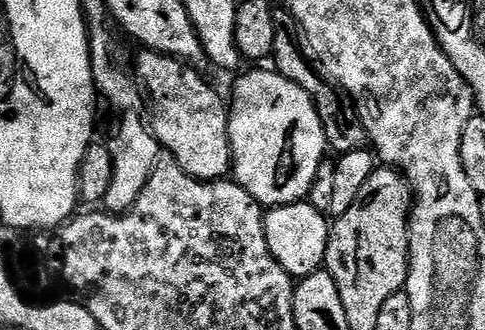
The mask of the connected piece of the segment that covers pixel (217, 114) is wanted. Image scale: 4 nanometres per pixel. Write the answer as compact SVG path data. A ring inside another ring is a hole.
M142 50L140 54L135 79L140 90L141 87L145 90L145 99L149 102L147 119L153 134L157 136L158 143L172 155L176 163L180 163L184 171L198 181L226 178L230 174L233 158L233 151L229 148L229 108L226 100L223 101L217 96L216 89L193 68L196 66L175 59L171 55L161 55L157 51Z

